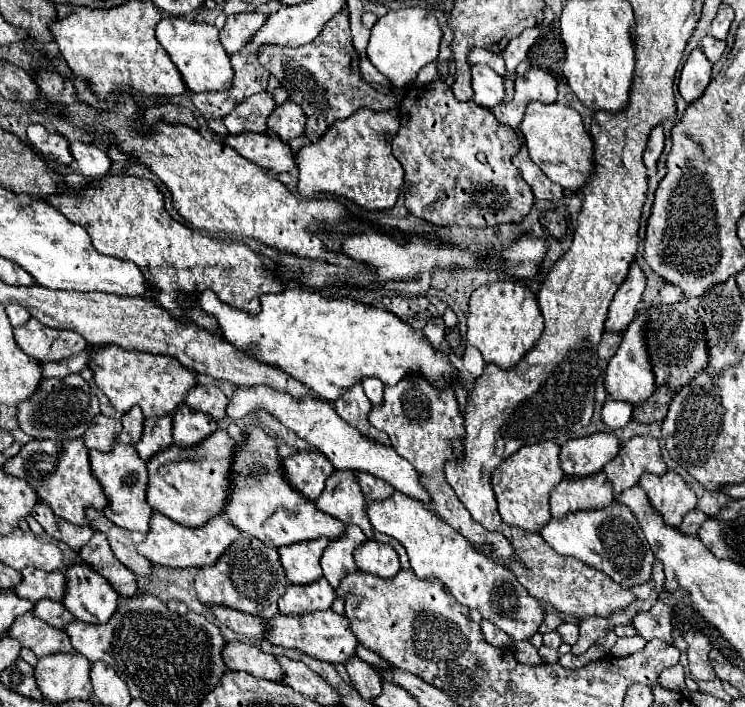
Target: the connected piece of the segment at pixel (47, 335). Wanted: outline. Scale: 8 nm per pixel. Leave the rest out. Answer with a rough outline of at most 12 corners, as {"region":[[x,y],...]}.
{"region":[[33,317],[13,329],[37,361],[61,361],[87,349],[81,335],[49,329]]}

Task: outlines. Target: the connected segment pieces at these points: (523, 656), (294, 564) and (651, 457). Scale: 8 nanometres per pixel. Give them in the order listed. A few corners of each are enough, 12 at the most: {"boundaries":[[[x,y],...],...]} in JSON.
{"boundaries":[[[528,640],[515,641],[516,659],[526,665],[538,665],[544,660]],[[329,539],[279,549],[289,583],[323,575],[319,559]],[[633,437],[603,467],[615,495],[667,465],[655,437]]]}

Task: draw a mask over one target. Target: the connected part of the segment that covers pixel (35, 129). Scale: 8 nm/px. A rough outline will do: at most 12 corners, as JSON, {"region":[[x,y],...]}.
{"region":[[27,127],[29,143],[47,159],[69,165],[73,155],[61,133]]}

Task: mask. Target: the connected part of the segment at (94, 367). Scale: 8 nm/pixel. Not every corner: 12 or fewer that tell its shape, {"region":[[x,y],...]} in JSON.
{"region":[[95,347],[87,367],[111,405],[171,415],[197,383],[171,355]]}

